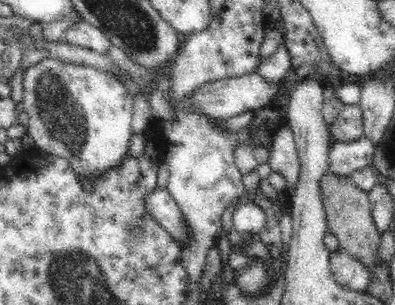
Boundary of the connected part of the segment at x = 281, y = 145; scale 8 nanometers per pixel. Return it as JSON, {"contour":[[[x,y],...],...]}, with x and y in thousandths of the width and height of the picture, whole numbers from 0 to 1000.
{"contour":[[[724,387],[689,452],[676,531],[684,538],[686,564],[711,570],[729,593],[729,610],[747,610],[757,580],[759,528],[744,436]]]}

